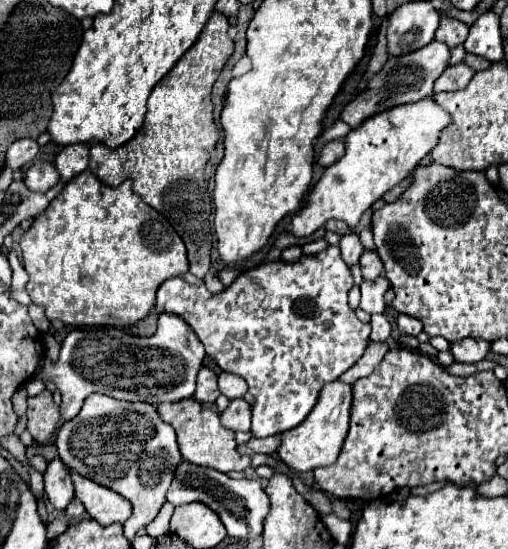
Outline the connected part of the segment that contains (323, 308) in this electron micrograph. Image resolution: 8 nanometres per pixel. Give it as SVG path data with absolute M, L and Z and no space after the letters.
M327 246L323 252L307 256L303 254L295 262L267 262L239 274L231 286L211 294L203 284L189 284L183 276L169 278L157 290L155 310L181 316L197 334L209 358L231 374L241 376L249 384L249 392L255 396L253 426L255 438L281 434L299 426L313 410L321 388L327 382L337 380L349 370L365 352L369 344L371 324L361 322L355 310L347 304L347 292L353 286L353 276L341 258L339 246Z

